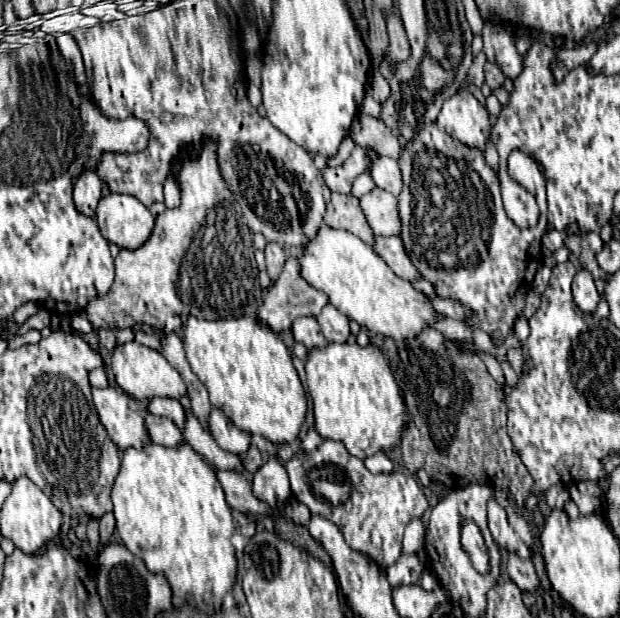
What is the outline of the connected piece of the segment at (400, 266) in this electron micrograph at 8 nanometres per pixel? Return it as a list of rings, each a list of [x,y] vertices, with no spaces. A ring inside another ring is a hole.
[[[375,237],[373,251],[393,269],[401,279],[413,281],[417,279],[417,269],[413,269],[409,257],[405,257],[405,249],[399,237]]]

